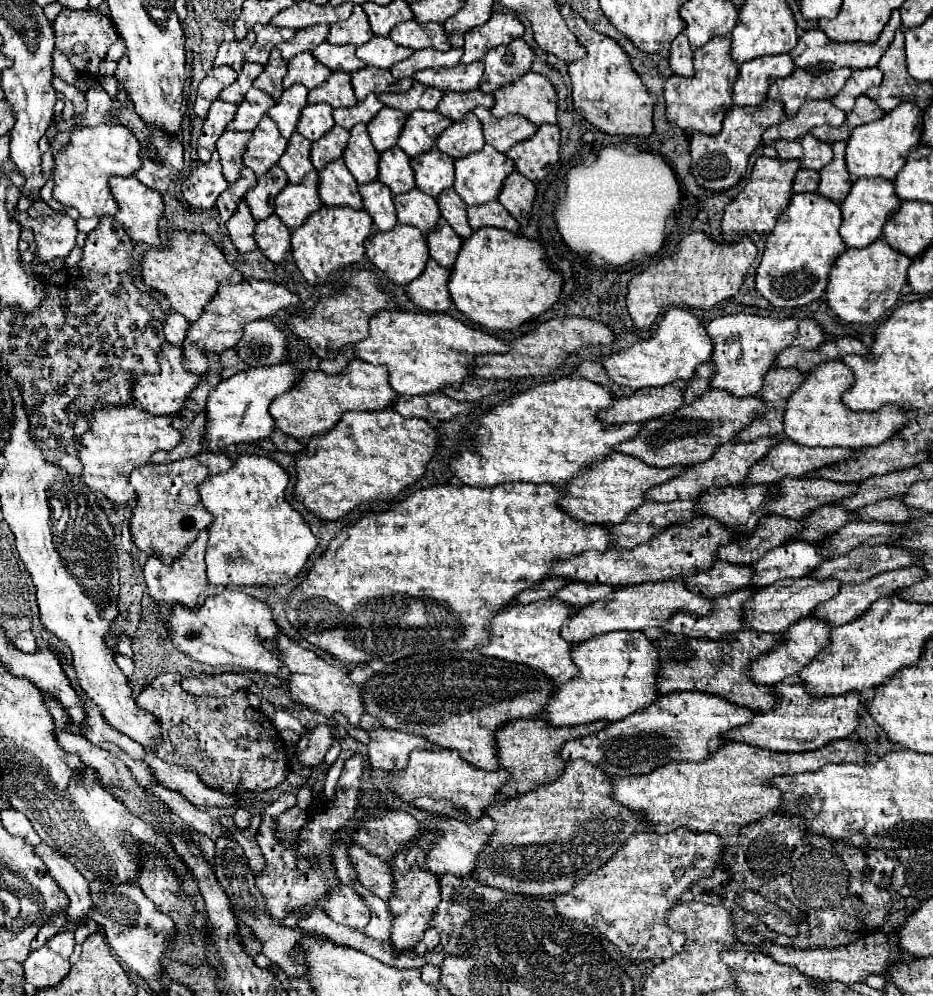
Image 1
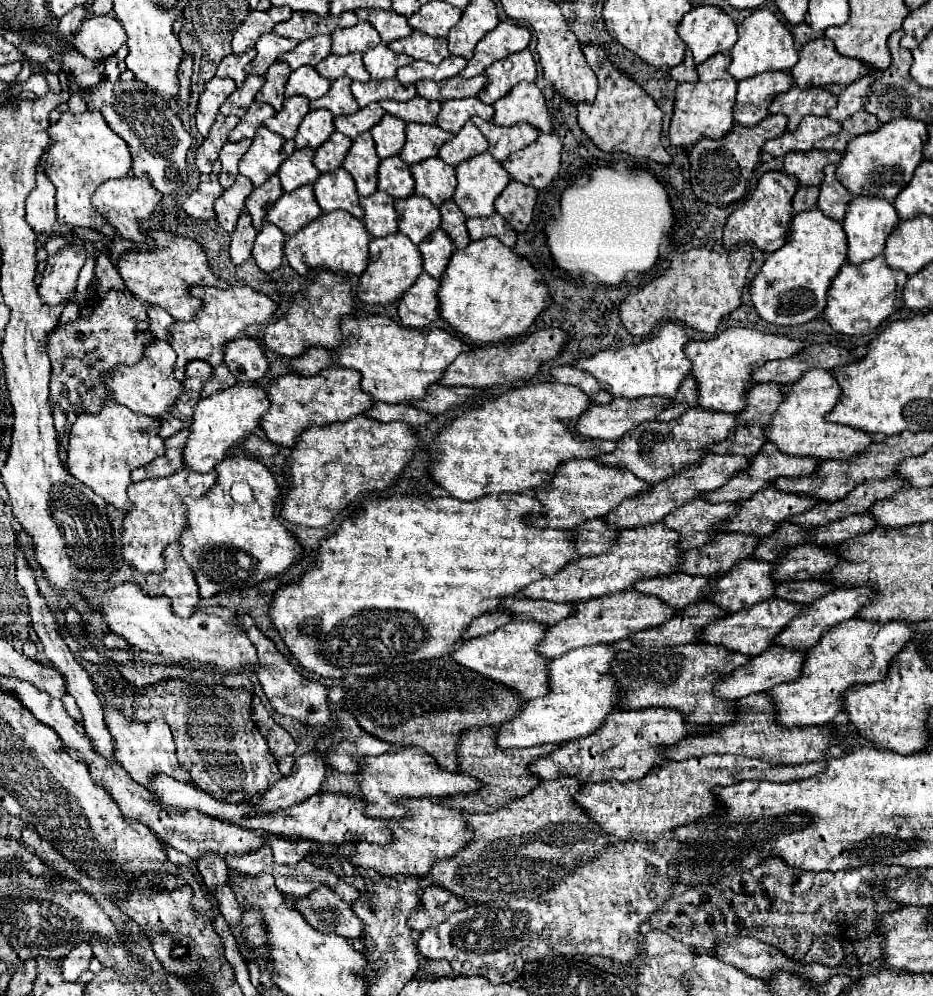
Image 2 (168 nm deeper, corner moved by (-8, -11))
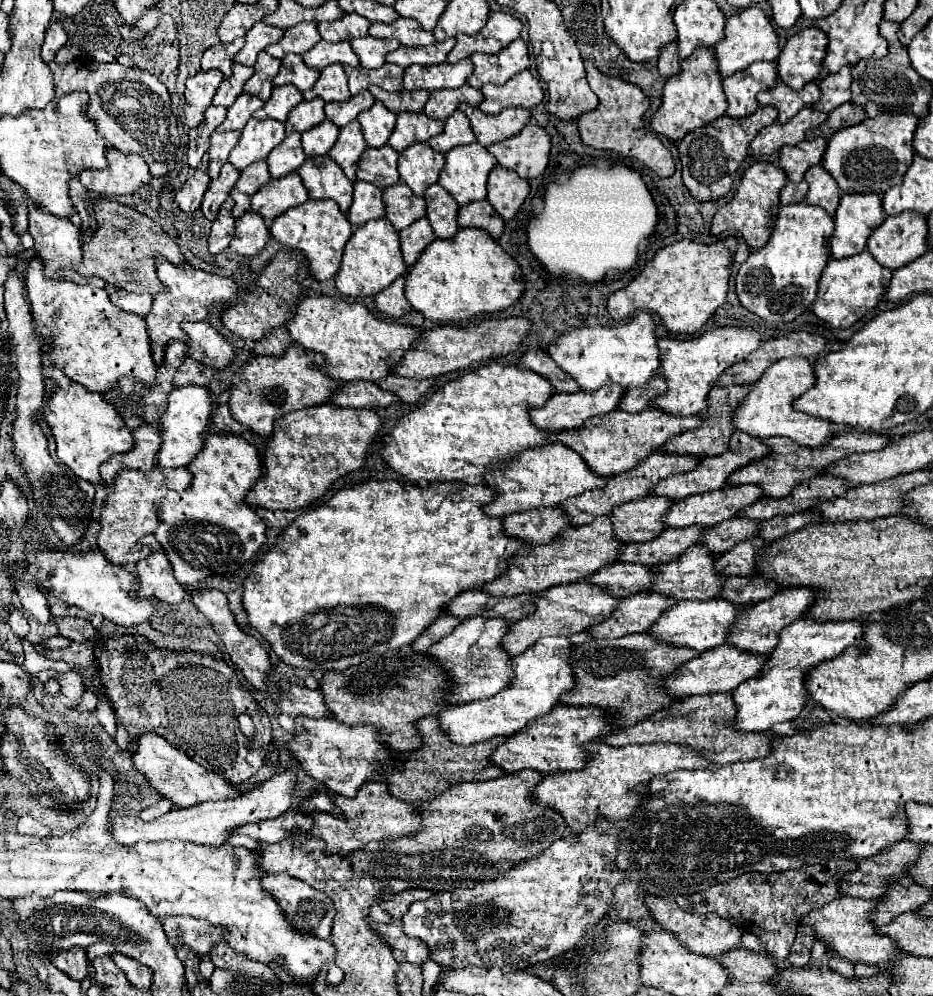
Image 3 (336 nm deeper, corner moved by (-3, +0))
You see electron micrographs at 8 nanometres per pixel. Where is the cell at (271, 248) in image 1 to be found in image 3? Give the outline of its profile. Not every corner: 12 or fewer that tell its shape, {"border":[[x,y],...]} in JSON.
{"border":[[248,210],[236,220],[230,248],[256,256],[268,242],[264,218]]}

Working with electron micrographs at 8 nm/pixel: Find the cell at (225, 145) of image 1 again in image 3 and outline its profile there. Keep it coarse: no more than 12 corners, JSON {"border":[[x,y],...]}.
{"border":[[214,132],[210,138],[210,178],[236,146],[240,132]]}

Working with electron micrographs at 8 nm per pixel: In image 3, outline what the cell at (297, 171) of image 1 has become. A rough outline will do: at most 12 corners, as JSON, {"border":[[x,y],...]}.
{"border":[[292,132],[270,152],[272,178],[296,172],[304,160],[300,134]]}

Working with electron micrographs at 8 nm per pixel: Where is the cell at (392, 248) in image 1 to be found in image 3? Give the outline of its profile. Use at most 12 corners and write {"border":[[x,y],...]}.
{"border":[[388,218],[356,228],[336,288],[374,296],[406,274]]}

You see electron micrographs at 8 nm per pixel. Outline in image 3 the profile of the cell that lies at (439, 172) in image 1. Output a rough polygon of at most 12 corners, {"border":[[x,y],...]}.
{"border":[[428,142],[400,152],[398,172],[416,196],[438,182],[444,154]]}

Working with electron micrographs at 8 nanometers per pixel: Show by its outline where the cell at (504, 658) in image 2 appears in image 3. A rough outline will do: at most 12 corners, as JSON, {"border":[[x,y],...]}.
{"border":[[474,616],[432,644],[452,704],[492,698],[514,678],[510,622]]}

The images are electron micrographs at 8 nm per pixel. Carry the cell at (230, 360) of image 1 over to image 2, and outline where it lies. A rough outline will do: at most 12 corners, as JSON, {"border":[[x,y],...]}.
{"border":[[227,365],[213,367],[213,377],[201,389],[201,395],[211,395],[233,387]]}

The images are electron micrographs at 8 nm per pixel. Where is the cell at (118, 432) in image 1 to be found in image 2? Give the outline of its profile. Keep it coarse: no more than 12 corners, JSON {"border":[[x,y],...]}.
{"border":[[109,399],[73,421],[67,469],[119,511],[159,425]]}

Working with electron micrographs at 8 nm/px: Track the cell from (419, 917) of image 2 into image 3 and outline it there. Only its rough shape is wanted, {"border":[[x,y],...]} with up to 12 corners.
{"border":[[410,888],[386,898],[380,908],[402,920],[408,906],[430,898],[430,890]]}

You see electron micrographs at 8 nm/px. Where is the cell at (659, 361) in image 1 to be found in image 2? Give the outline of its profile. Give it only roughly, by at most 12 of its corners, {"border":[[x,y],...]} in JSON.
{"border":[[675,323],[573,367],[611,397],[673,399],[691,363]]}

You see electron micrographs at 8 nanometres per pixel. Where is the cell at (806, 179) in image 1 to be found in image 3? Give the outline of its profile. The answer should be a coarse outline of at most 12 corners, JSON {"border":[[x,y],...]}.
{"border":[[786,182],[780,192],[782,204],[802,202],[808,194],[808,184]]}

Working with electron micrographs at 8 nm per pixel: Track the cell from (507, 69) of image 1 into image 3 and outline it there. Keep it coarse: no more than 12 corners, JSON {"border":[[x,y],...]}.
{"border":[[524,40],[474,54],[472,88],[504,84],[530,66]]}

